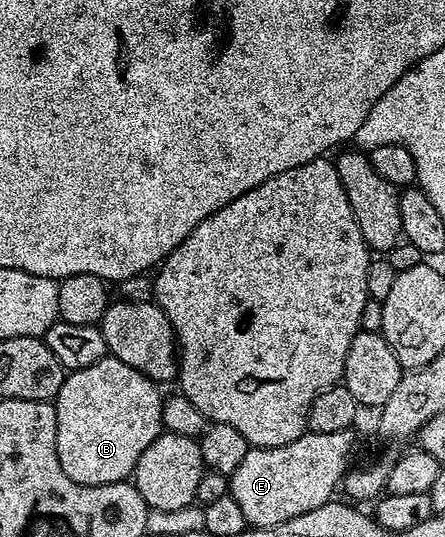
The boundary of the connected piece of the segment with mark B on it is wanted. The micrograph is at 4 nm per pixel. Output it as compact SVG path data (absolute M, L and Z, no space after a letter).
M112 357L95 361L95 365L87 365L87 369L68 372L55 400L57 452L63 473L67 473L67 477L79 485L92 487L126 482L132 476L139 457L143 457L143 449L147 449L147 445L151 445L151 441L163 433L161 391L162 388L152 379Z

